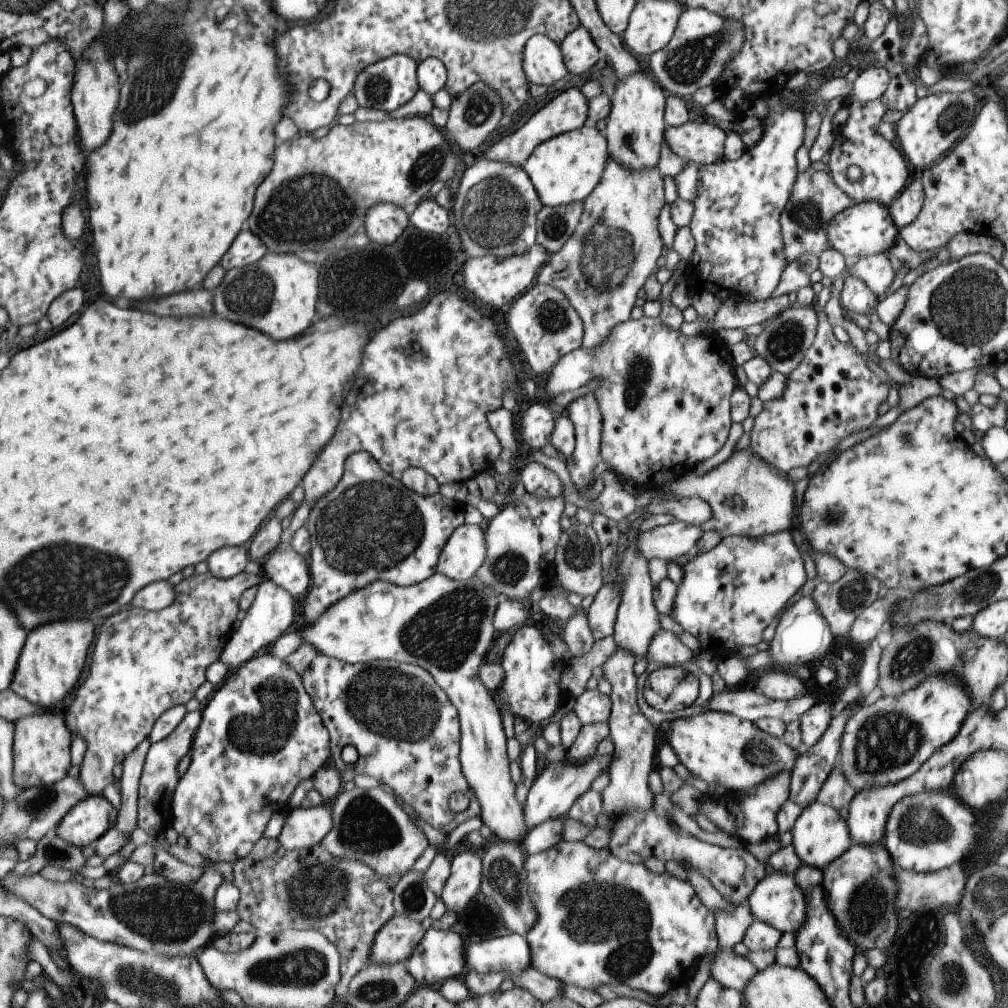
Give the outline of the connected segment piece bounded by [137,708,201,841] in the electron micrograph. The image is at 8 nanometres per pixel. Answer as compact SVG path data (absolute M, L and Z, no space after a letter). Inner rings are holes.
M201 708L187 712L174 732L160 742L151 743L148 749L137 794L137 827L157 841L163 836L166 828L172 827L172 797L176 785L180 782L178 762L182 756L191 751L192 741L200 726L200 721Z

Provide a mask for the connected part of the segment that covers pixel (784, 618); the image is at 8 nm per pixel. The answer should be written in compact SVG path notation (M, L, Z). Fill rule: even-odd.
M801 597L792 606L786 607L779 618L773 640L769 644L768 652L774 658L773 668L788 670L790 666L800 666L810 660L822 658L828 648L832 646L832 631L828 622L824 620L816 602L812 597Z

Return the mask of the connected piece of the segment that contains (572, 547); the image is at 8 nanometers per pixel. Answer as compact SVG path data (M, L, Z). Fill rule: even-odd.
M584 523L568 525L568 530L561 532L555 552L555 576L567 592L576 592L583 598L596 596L603 585L601 546L594 528Z

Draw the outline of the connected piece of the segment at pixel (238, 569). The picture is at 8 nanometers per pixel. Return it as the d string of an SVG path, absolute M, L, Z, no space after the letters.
M242 546L222 548L210 554L208 562L209 571L218 578L229 579L243 572L248 564L248 550Z

